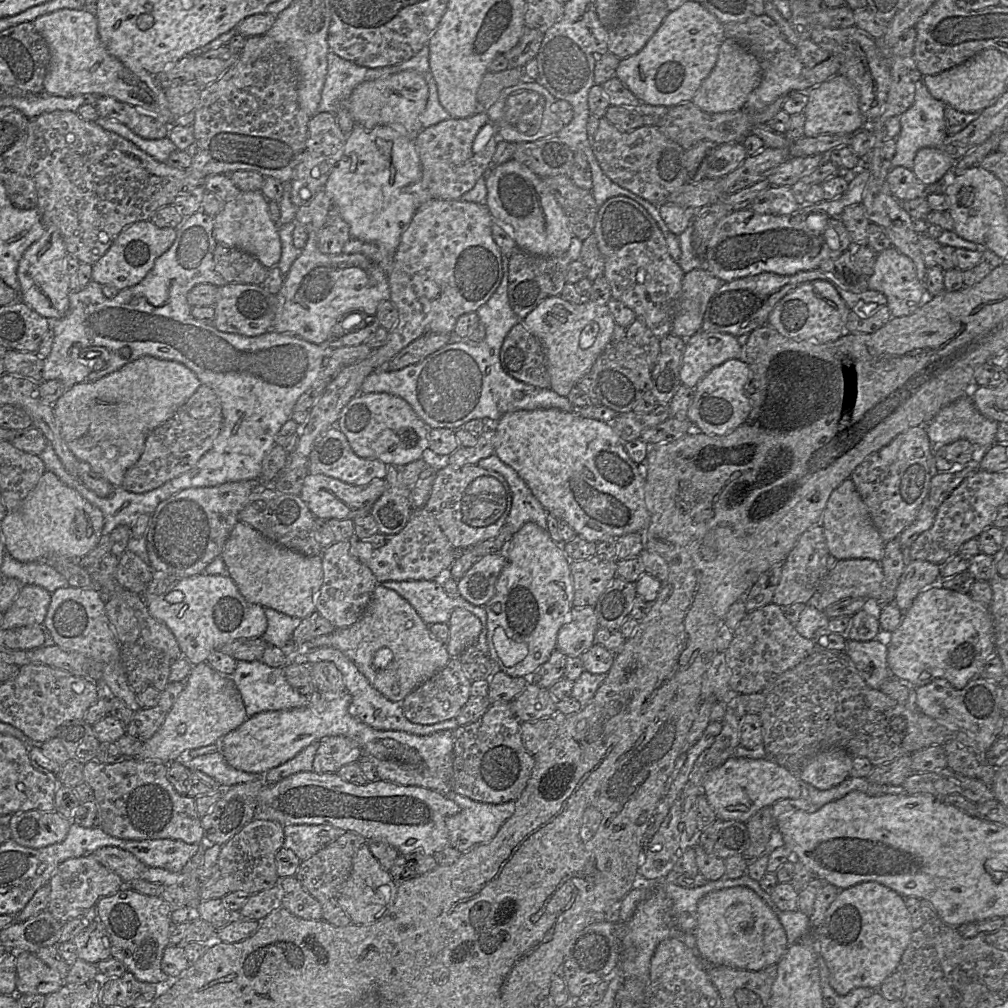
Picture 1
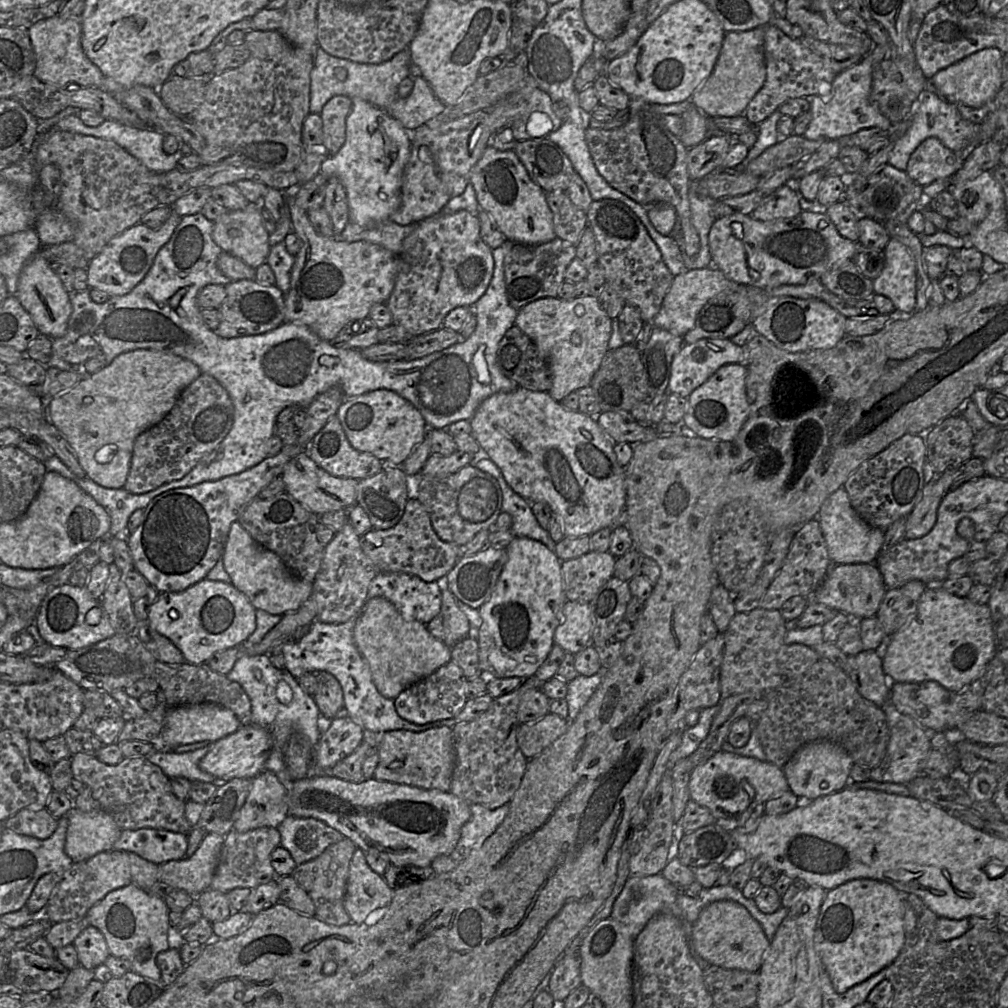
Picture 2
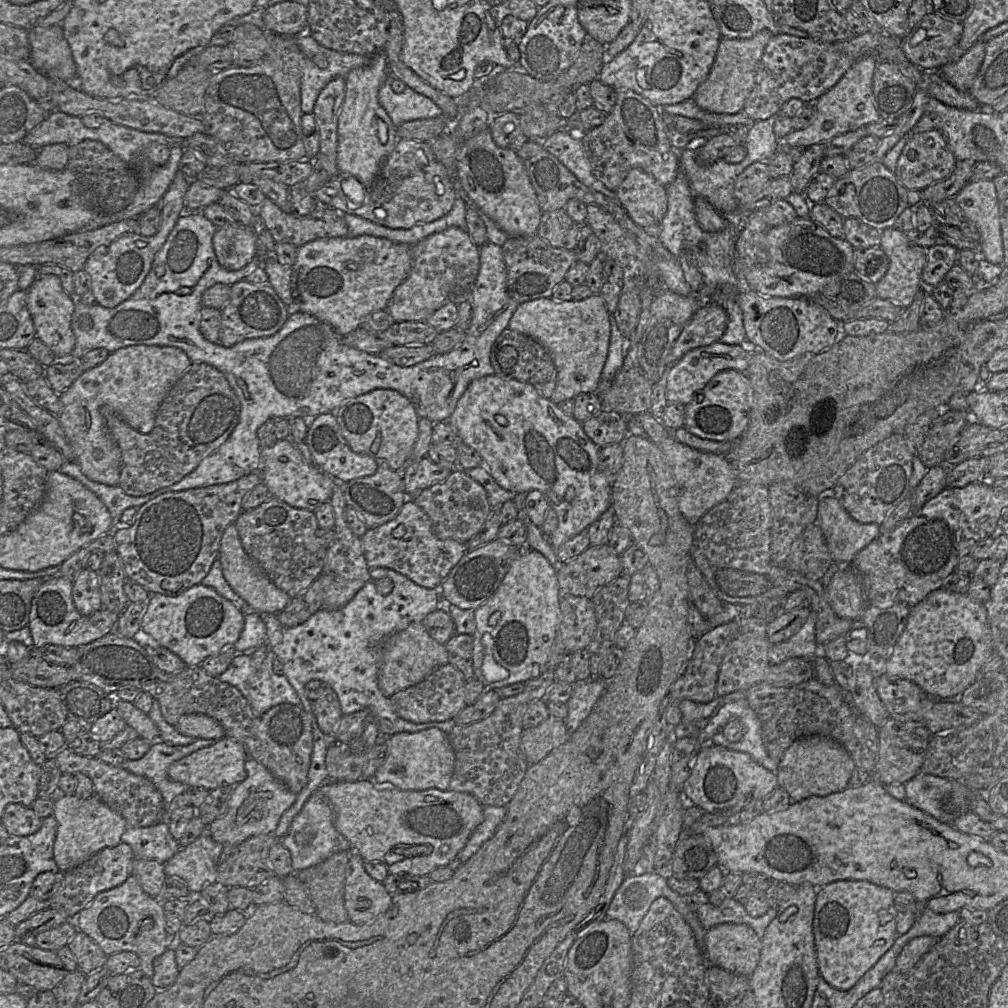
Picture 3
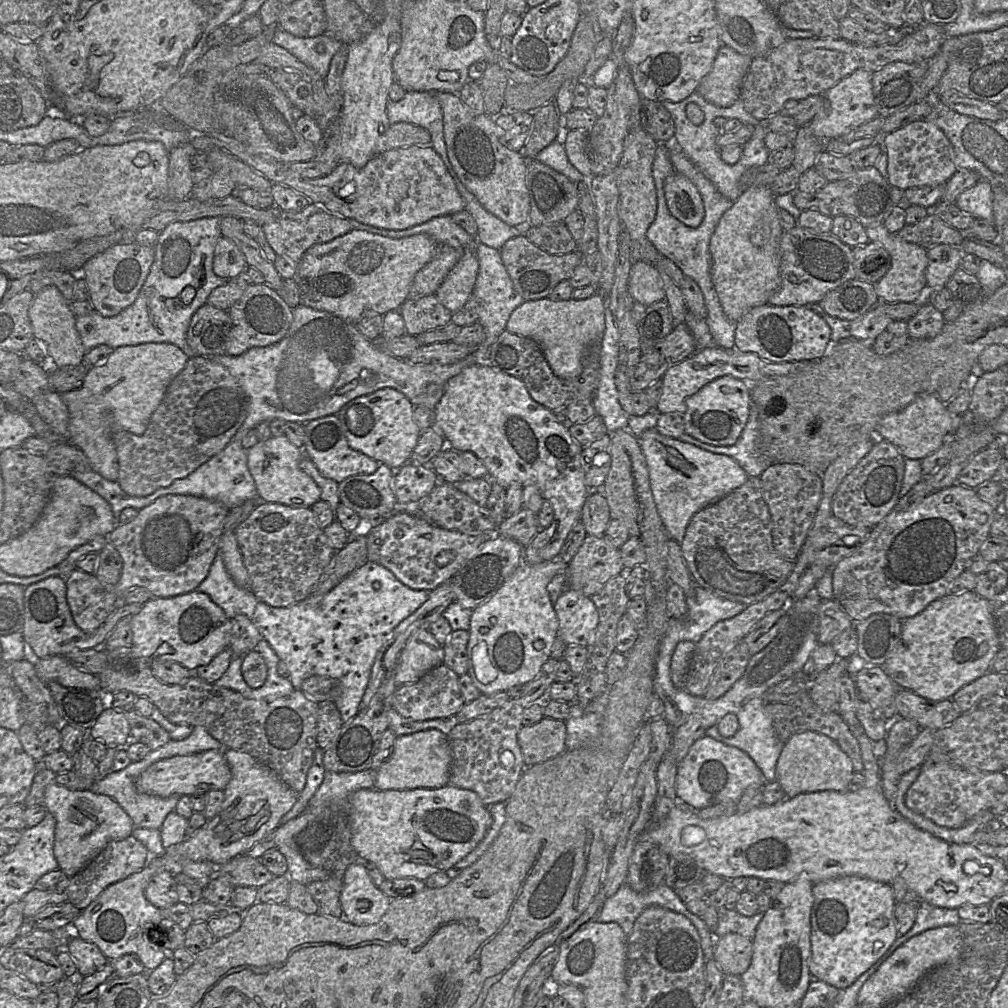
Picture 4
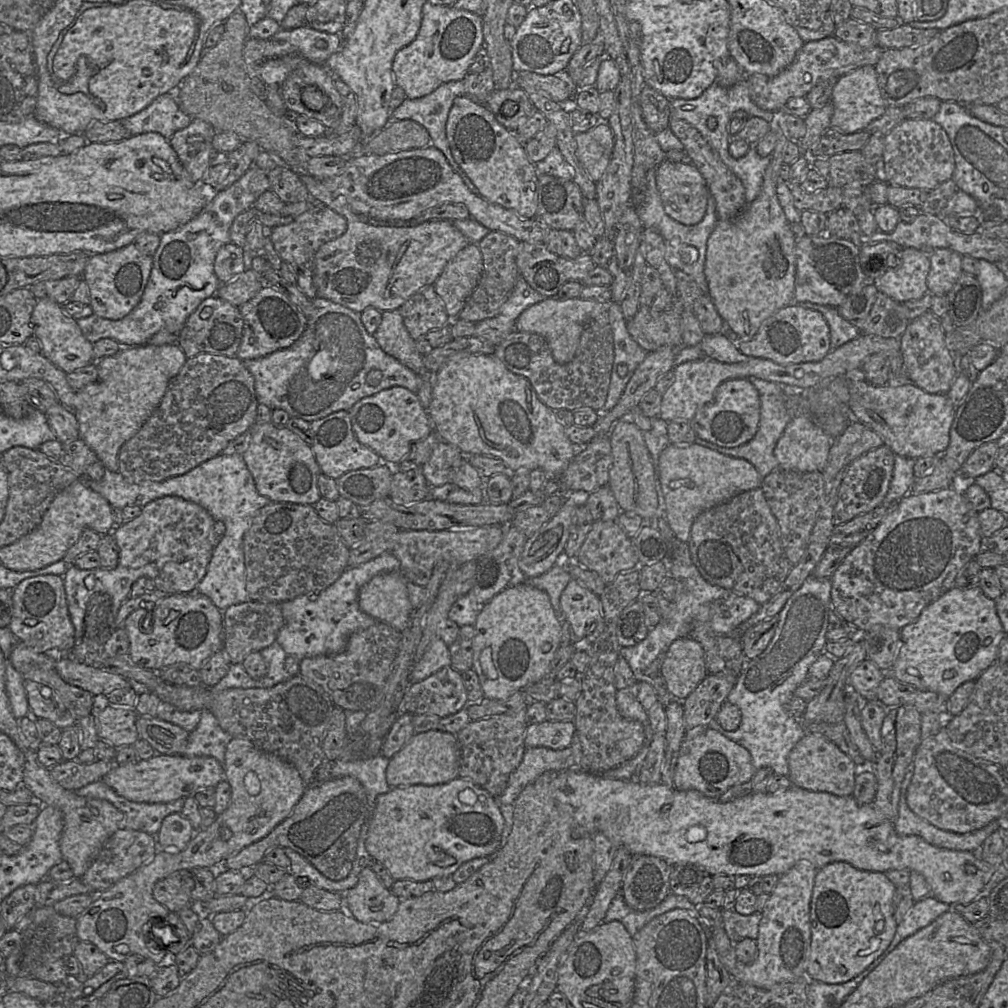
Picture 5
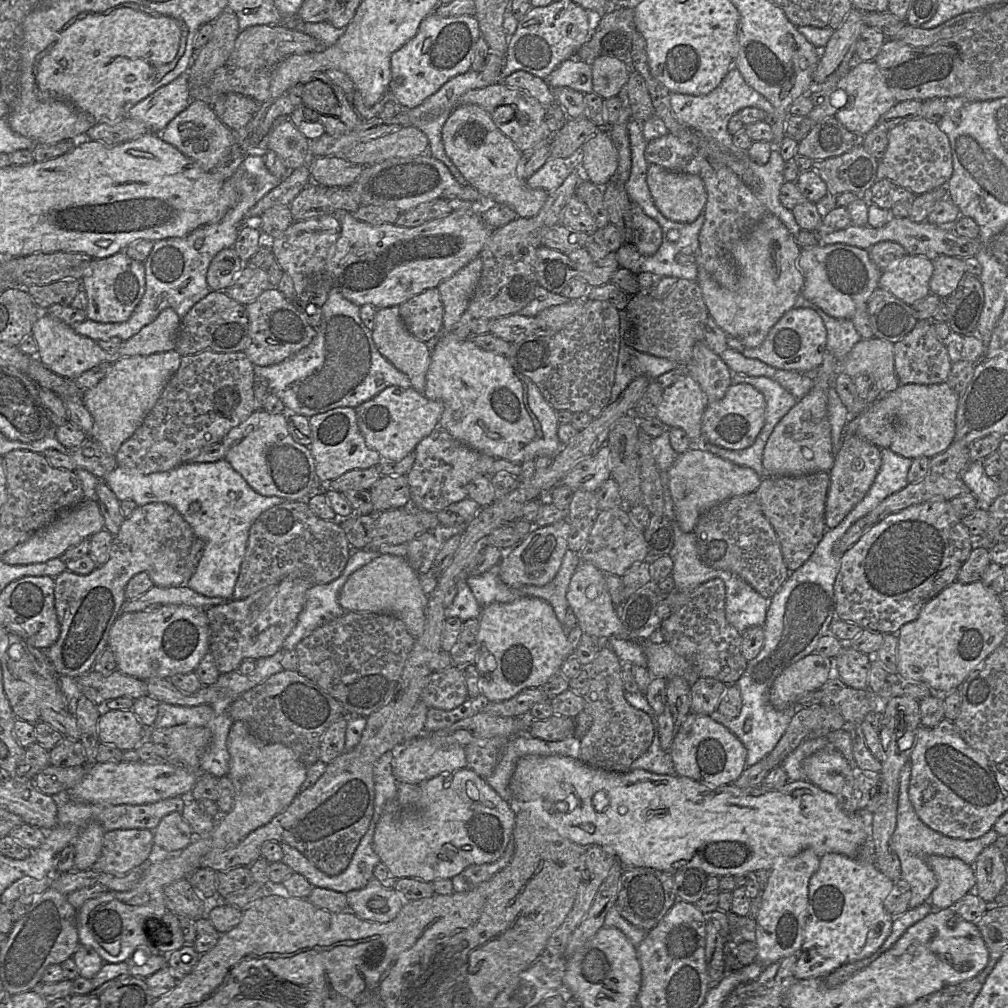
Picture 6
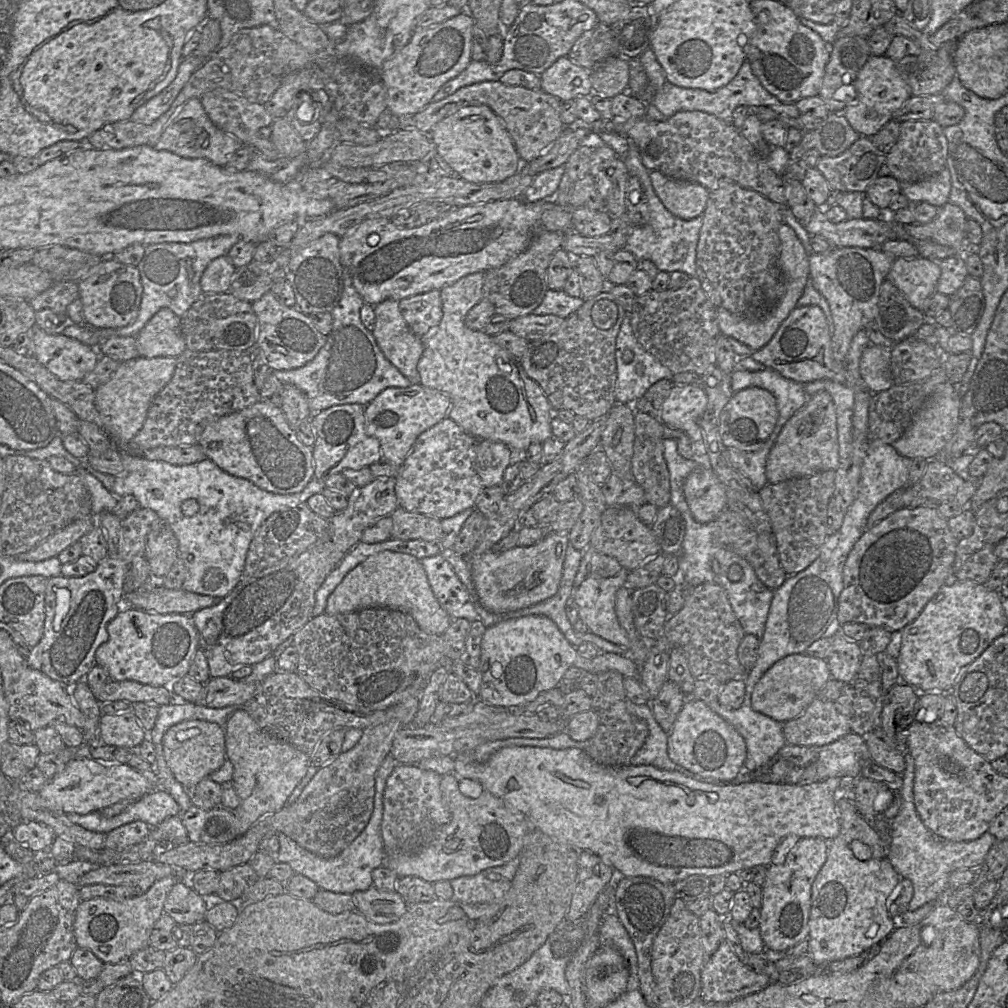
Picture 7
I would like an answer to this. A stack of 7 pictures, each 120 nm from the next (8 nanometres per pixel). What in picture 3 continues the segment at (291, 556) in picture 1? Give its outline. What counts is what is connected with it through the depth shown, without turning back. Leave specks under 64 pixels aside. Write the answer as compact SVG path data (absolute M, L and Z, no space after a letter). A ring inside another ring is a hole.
M234 524L229 525L221 539L219 560L222 565L223 576L231 588L246 601L250 609L257 613L281 612L291 601L291 597L279 589L266 575L262 568L244 550L237 528Z

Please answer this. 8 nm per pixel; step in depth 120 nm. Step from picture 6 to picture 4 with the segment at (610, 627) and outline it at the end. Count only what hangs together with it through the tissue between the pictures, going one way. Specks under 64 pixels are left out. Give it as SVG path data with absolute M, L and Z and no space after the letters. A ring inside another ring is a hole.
M566 588L554 603L554 609L559 620L557 636L568 646L587 646L599 622L598 611L591 598Z

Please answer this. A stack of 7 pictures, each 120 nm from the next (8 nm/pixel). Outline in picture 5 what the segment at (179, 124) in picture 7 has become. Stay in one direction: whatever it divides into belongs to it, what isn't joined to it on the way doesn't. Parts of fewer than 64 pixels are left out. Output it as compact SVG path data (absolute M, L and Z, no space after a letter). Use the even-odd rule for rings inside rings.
M192 119L190 124L173 134L170 146L194 182L201 182L215 152L212 140L216 130L207 122Z

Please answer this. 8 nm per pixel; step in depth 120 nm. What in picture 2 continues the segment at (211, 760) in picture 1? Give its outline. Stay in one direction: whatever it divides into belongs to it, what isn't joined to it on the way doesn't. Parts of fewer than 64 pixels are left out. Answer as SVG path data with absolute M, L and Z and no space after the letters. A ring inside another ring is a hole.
M209 746L184 753L175 753L173 750L162 751L154 749L146 758L159 766L168 778L184 777L189 781L203 781L214 783L218 786L222 783L218 778L200 769L201 759L209 751Z

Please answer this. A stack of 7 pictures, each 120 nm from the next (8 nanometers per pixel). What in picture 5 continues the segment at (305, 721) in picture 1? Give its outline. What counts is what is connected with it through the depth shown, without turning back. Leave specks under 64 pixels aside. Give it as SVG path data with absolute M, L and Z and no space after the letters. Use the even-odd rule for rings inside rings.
M438 730L414 734L388 761L386 781L390 788L411 785L437 785L459 776L460 747L455 735ZM157 754L147 760L116 764L102 781L117 794L132 802L168 803L193 796L198 790L215 788L224 780L224 765L209 756Z

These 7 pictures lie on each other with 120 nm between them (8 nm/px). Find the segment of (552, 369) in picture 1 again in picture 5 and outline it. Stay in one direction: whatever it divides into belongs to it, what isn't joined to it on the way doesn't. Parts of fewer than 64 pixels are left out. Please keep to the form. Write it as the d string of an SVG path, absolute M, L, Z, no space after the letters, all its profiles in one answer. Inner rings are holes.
M548 297L530 306L520 314L515 321L516 330L518 332L531 332L543 336L548 342L554 360L558 364L567 364L575 356L581 334L587 322L602 312L608 312L611 303L600 303L583 298L558 300Z

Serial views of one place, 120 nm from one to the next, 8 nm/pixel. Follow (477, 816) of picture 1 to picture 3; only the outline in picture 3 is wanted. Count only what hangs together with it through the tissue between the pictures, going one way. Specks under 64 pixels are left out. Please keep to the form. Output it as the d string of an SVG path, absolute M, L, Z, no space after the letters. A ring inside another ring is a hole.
M483 806L483 821L448 866L455 871L468 861L494 835L505 816L506 806Z

